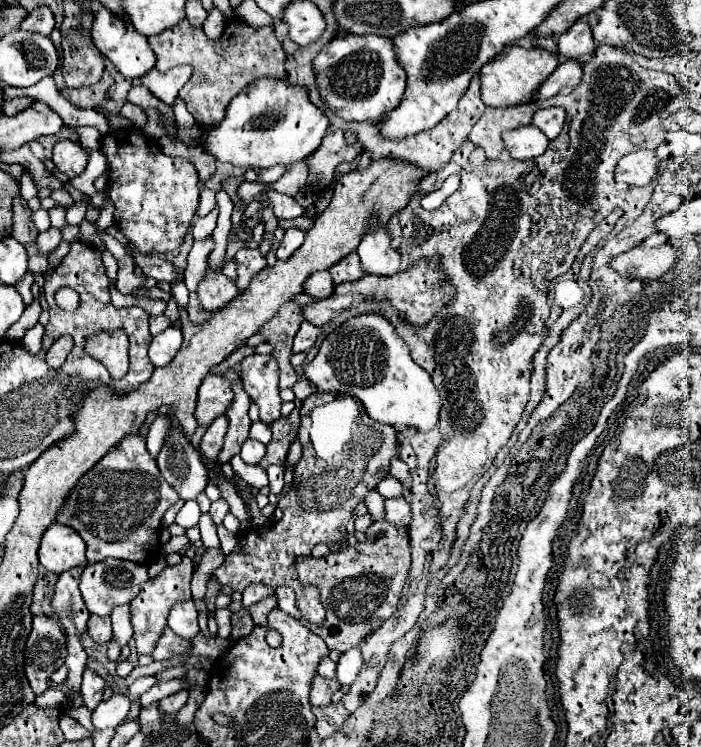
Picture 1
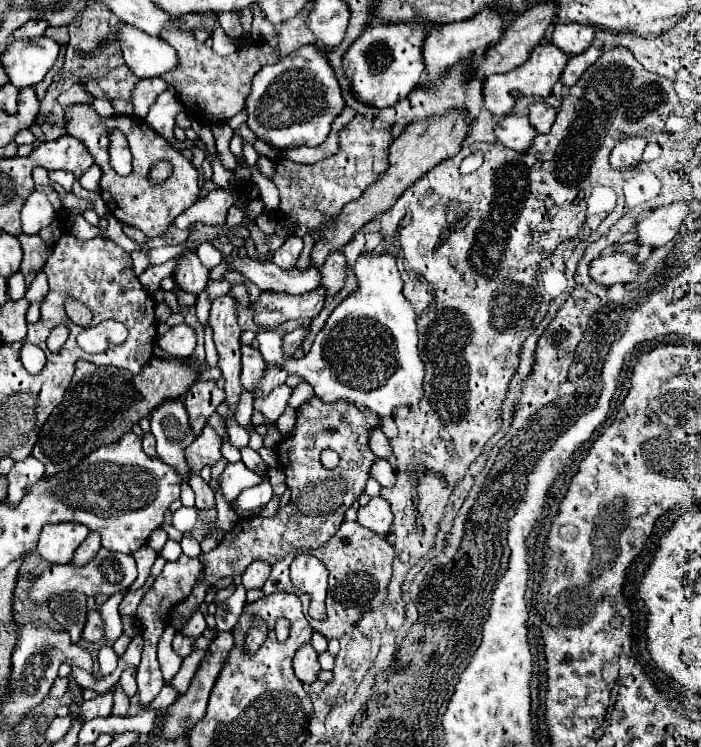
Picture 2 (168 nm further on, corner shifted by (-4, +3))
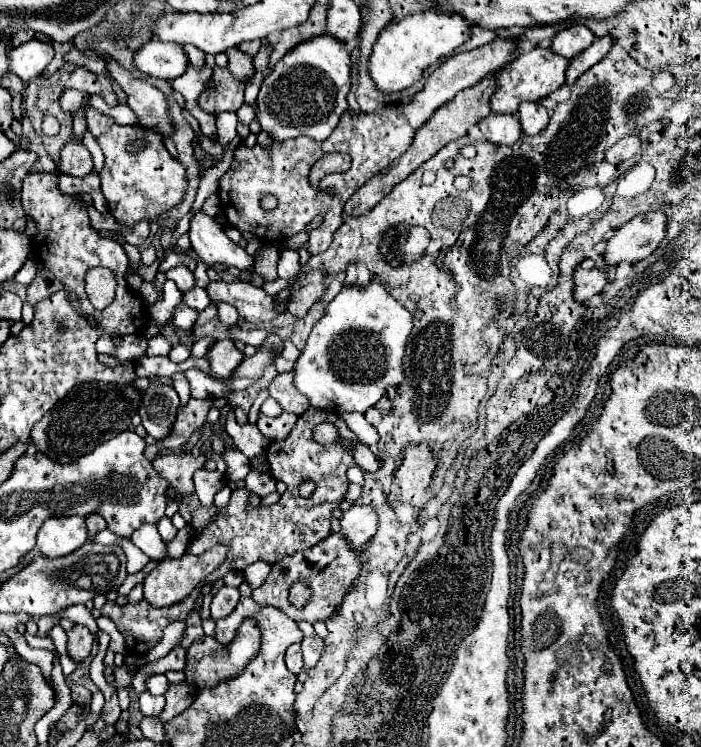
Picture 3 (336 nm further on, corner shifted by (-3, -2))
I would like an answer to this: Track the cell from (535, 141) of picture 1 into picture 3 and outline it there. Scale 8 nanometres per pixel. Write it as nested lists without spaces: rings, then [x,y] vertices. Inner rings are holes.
[[[491,113],[487,119],[479,123],[481,133],[495,145],[515,145],[521,137],[521,123],[515,115],[497,115]]]

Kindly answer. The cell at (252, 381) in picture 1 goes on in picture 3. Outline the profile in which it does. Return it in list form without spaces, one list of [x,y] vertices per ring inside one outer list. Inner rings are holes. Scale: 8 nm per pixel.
[[[231,339],[215,341],[215,345],[209,351],[211,371],[225,379],[229,379],[235,373],[235,369],[241,365],[243,359],[245,359],[243,351],[239,351]]]

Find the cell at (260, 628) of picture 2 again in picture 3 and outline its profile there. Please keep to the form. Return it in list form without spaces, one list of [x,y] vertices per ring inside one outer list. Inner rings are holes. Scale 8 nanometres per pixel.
[[[253,619],[243,621],[243,625],[237,631],[237,637],[229,645],[221,645],[215,637],[205,635],[197,639],[187,651],[187,667],[185,667],[187,679],[185,681],[195,689],[215,687],[217,683],[227,681],[235,677],[237,673],[241,673],[243,667],[247,667],[253,661],[253,657],[259,653],[259,645],[261,645],[261,629]]]

